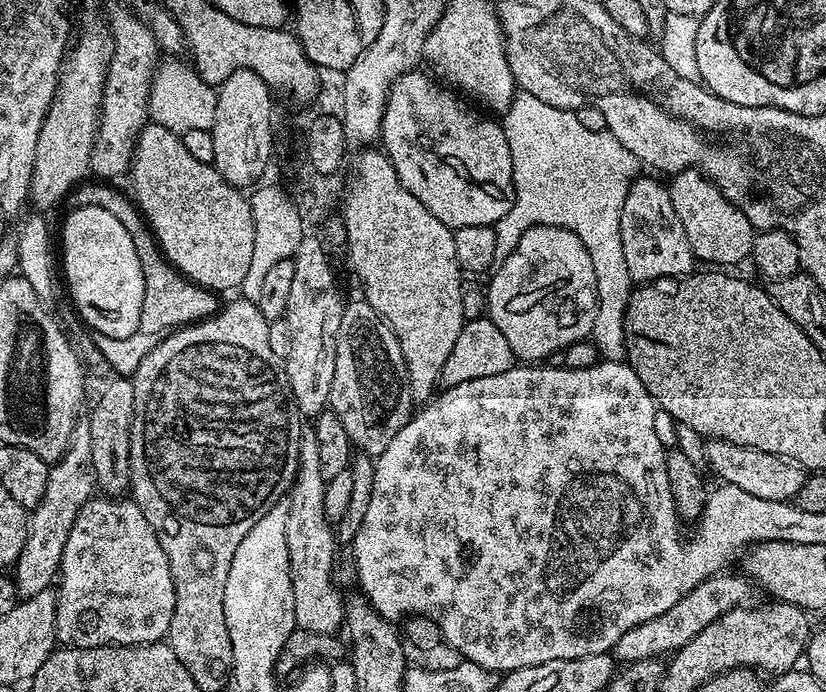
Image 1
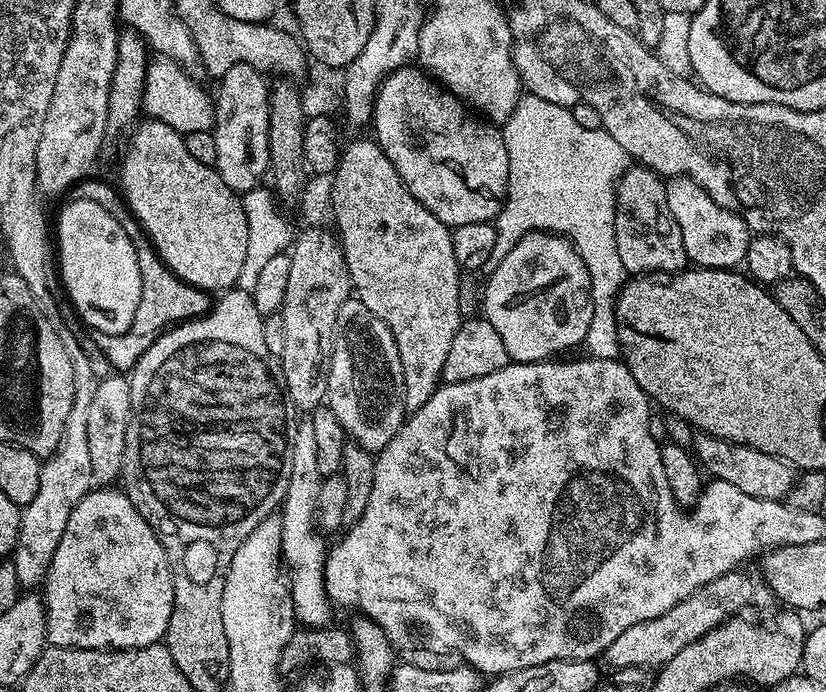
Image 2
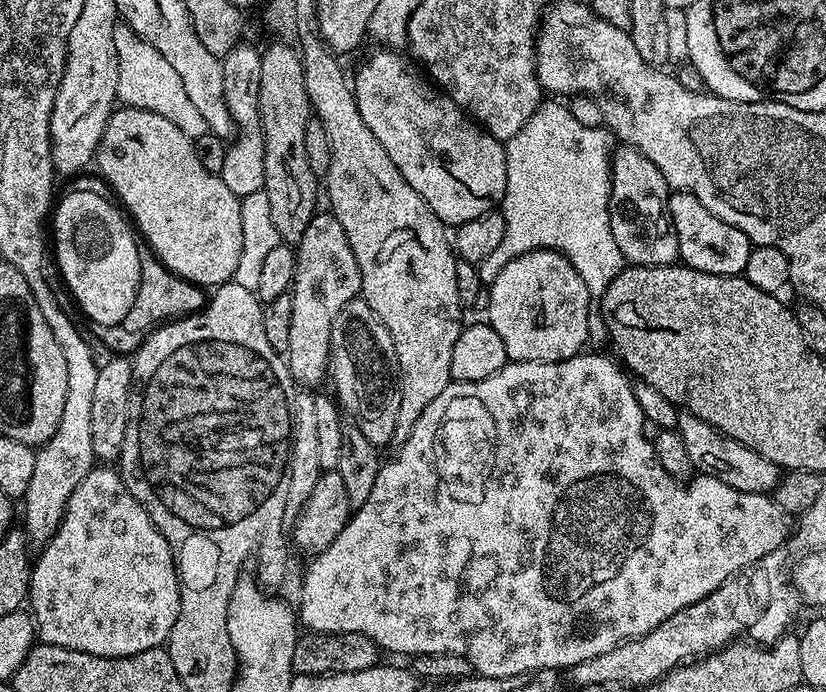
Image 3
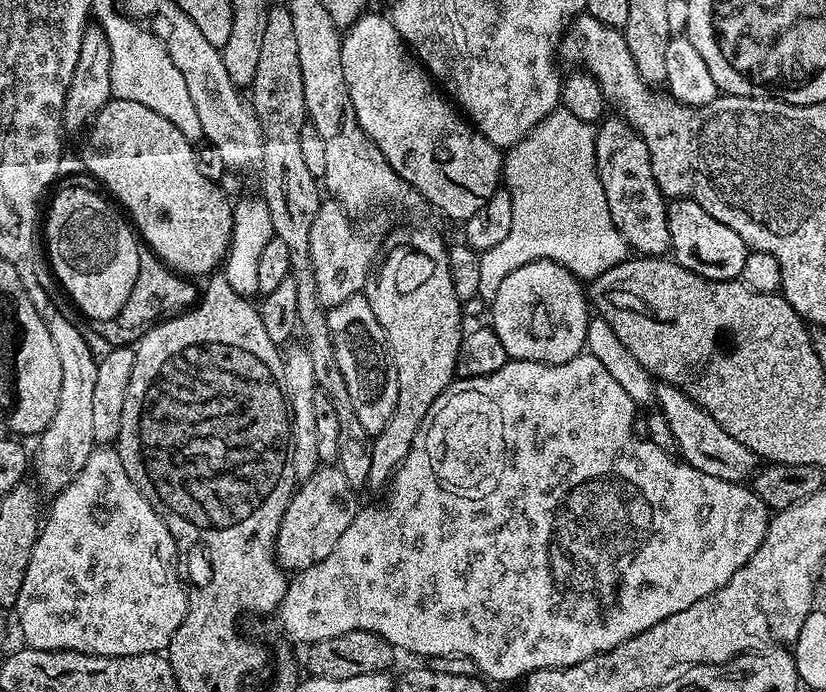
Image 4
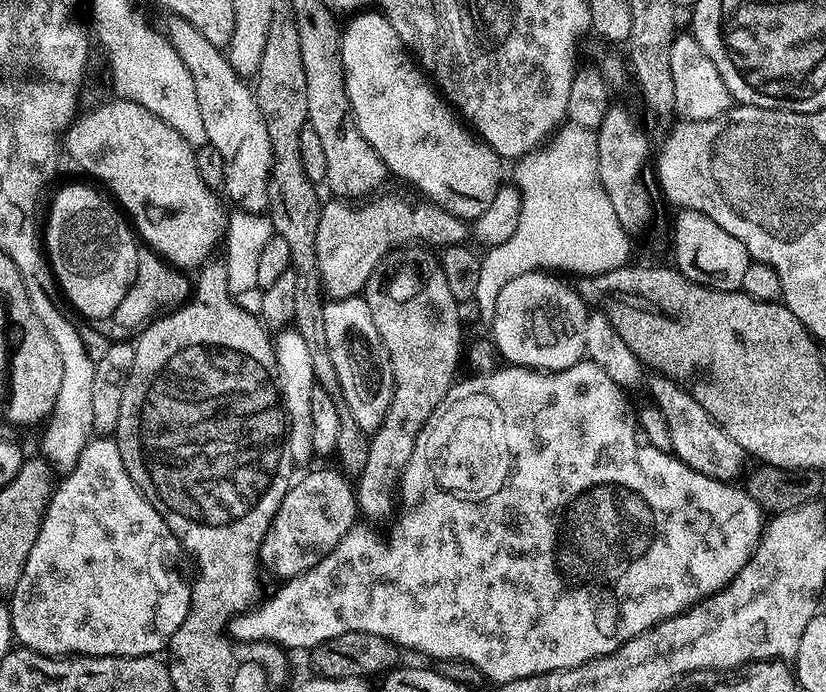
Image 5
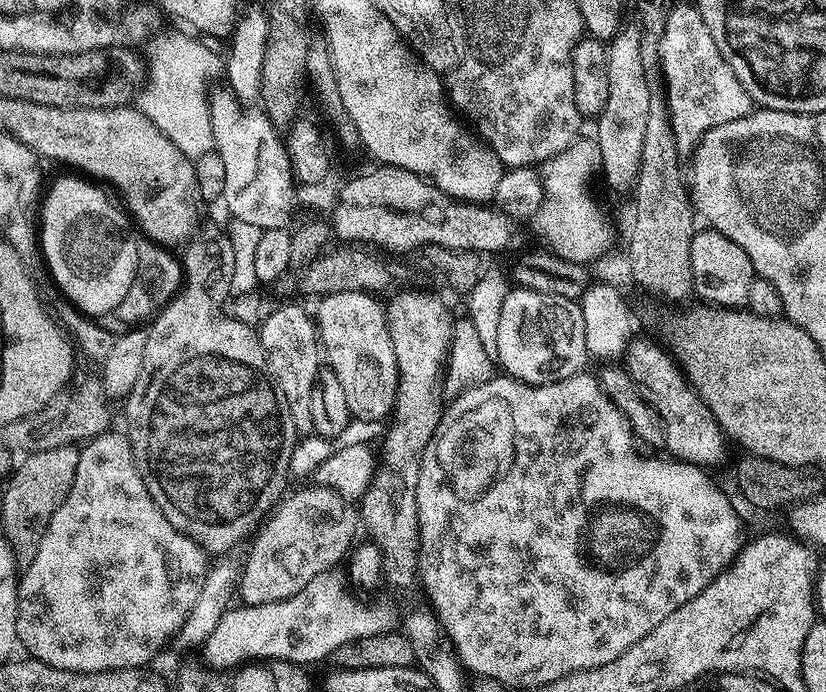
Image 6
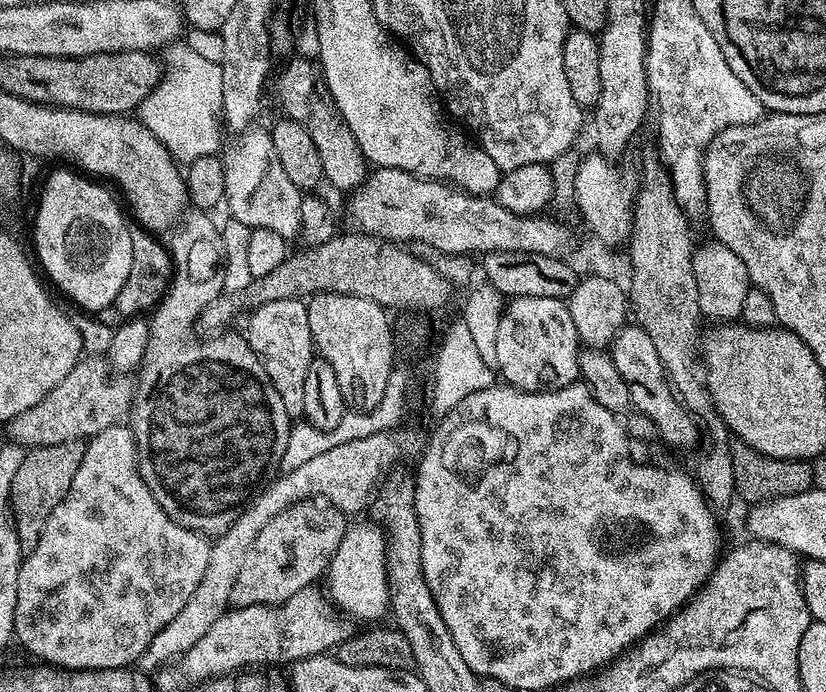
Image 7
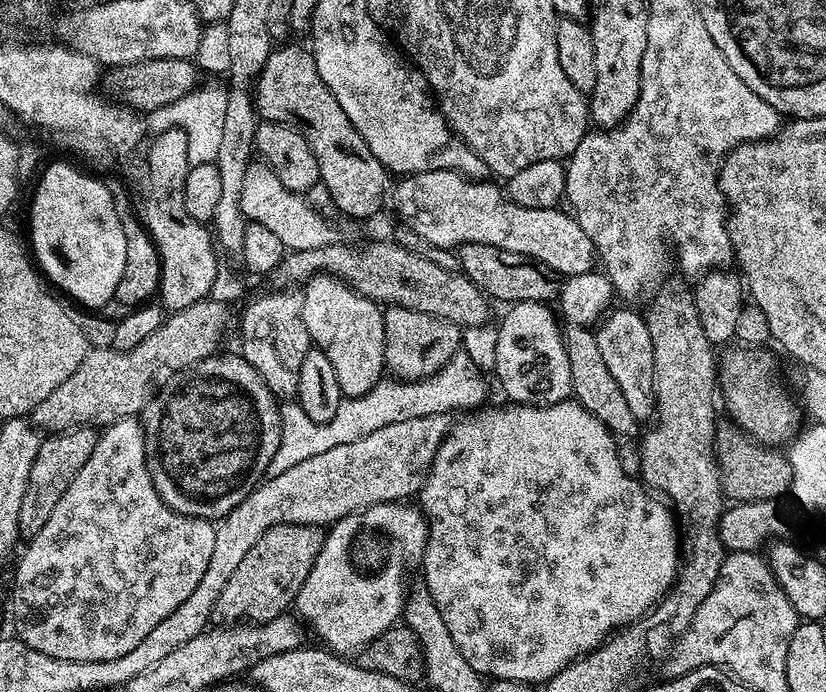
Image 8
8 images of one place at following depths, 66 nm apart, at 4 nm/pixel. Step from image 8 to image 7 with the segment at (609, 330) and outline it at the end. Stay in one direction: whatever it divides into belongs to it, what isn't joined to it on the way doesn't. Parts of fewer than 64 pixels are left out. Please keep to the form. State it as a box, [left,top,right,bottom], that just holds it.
[610,323,697,448]

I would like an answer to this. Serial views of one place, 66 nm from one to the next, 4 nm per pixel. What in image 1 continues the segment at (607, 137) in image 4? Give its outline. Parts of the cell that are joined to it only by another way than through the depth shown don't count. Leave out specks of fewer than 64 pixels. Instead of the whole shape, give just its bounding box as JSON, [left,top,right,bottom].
[620,175,694,282]

